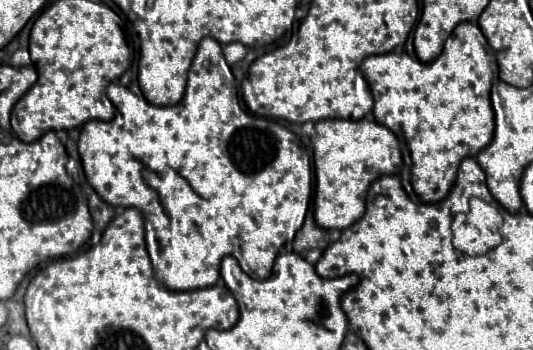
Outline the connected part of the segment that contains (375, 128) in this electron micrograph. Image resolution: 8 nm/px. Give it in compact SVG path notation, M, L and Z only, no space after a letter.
M320 120L316 122L316 142L314 142L313 163L315 175L314 218L320 228L344 230L358 222L366 210L366 192L370 184L384 174L402 172L402 152L400 140L386 126L374 120Z

